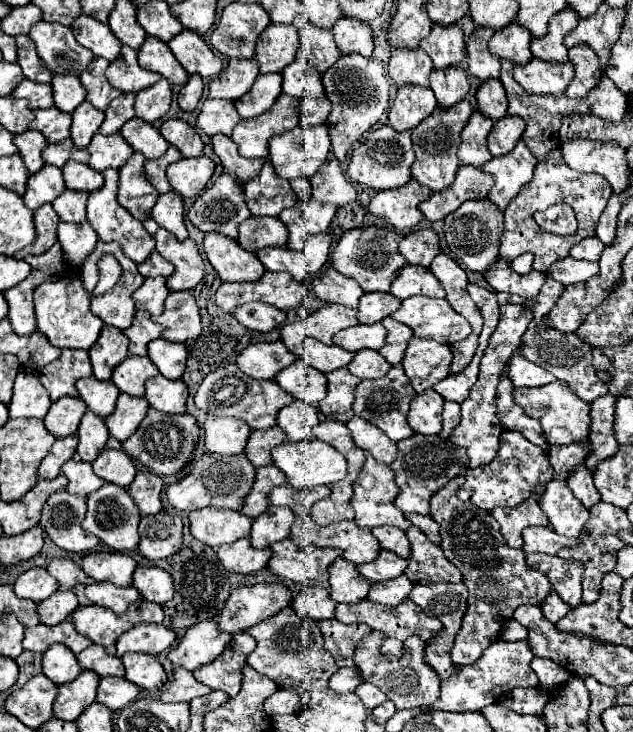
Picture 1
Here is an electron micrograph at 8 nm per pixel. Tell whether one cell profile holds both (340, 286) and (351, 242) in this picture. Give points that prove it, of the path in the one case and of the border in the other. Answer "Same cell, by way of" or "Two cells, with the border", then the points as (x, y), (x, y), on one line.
Two cells, with the border (332, 267), (338, 273), (354, 279), (365, 292)

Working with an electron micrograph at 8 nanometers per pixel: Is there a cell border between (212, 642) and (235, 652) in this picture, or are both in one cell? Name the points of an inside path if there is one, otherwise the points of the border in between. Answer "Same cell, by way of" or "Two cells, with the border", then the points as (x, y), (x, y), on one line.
Two cells, with the border (193, 672), (202, 665), (208, 664), (214, 661), (216, 657), (219, 657), (224, 652), (226, 645), (232, 640), (233, 634)

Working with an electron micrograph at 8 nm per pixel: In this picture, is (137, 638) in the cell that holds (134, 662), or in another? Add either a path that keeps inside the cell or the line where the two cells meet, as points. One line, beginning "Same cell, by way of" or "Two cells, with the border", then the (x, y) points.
Two cells, with the border (121, 658), (122, 655), (125, 655), (129, 652), (157, 656)

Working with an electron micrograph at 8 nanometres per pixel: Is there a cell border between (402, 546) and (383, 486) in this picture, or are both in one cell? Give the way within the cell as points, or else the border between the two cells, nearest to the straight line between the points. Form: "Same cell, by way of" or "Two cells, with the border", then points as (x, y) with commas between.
Two cells, with the border (372, 530), (374, 527), (379, 527), (380, 525), (389, 525), (398, 527), (398, 529), (402, 529), (402, 531), (406, 532)

